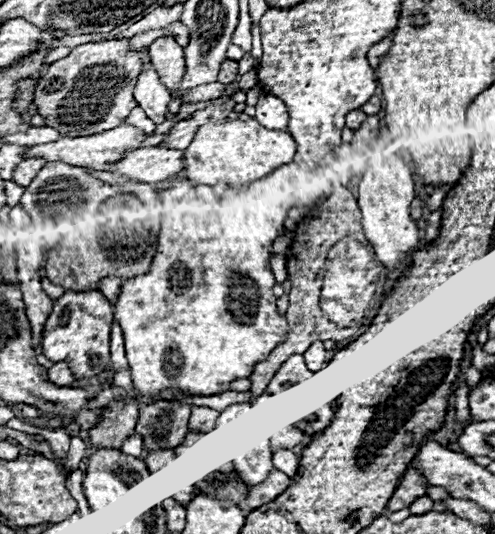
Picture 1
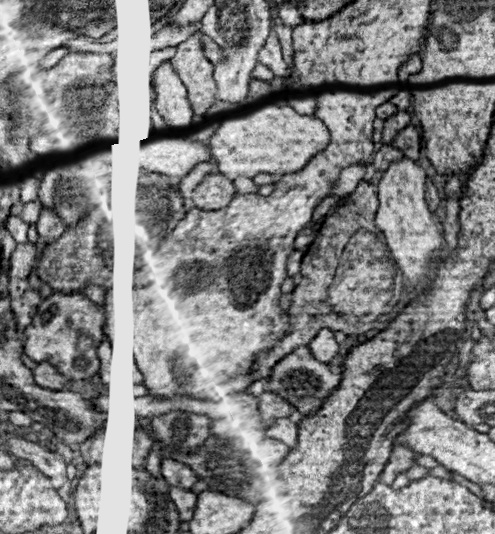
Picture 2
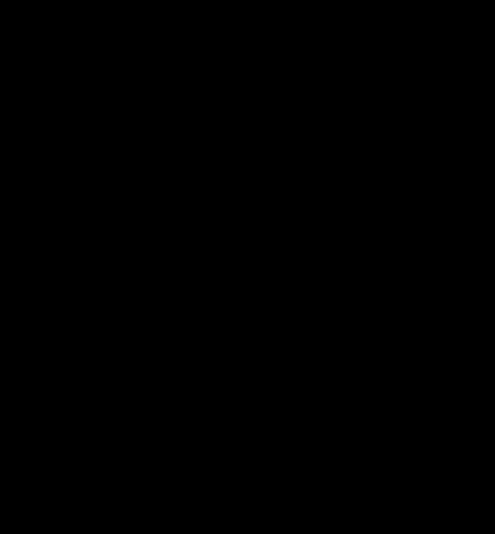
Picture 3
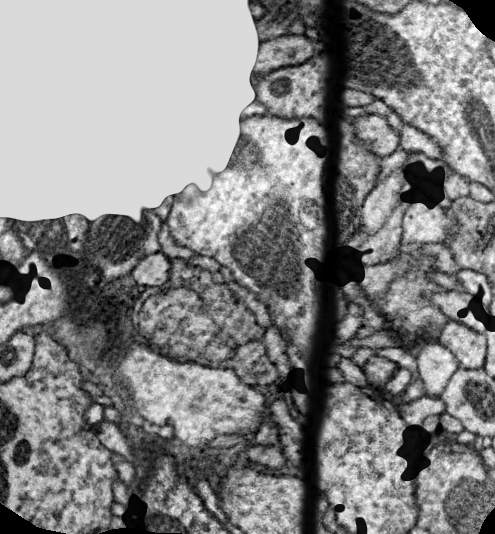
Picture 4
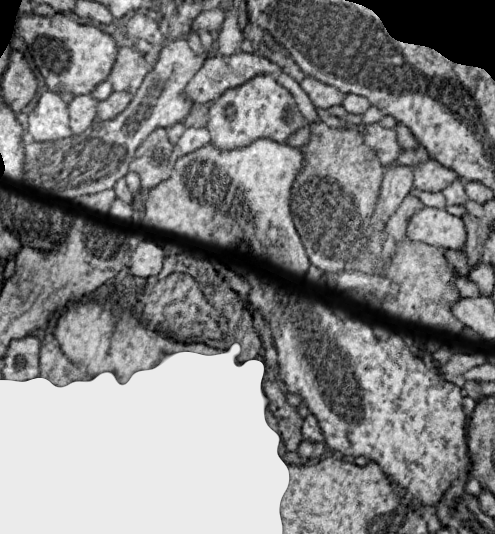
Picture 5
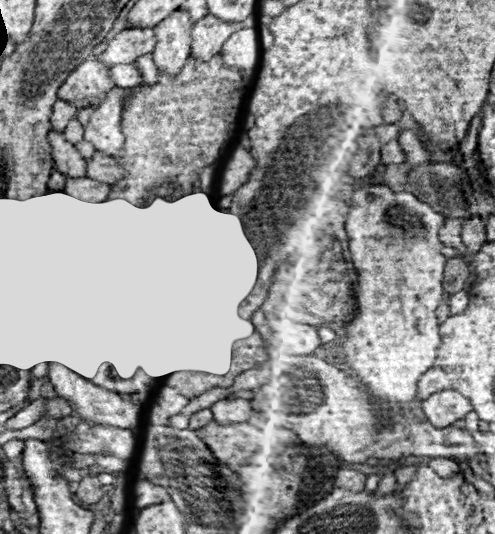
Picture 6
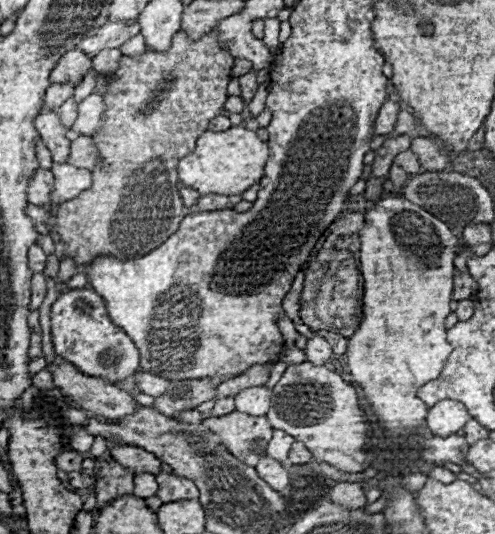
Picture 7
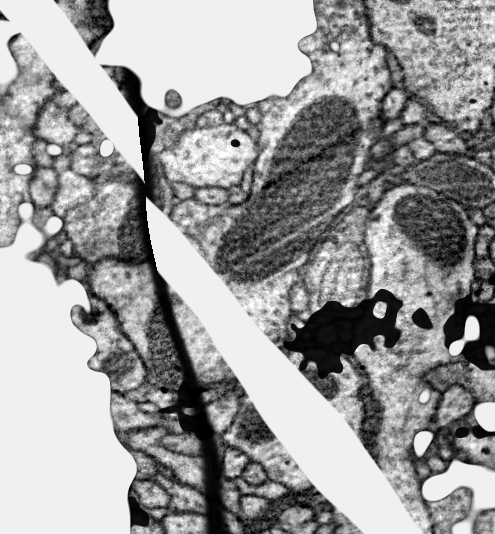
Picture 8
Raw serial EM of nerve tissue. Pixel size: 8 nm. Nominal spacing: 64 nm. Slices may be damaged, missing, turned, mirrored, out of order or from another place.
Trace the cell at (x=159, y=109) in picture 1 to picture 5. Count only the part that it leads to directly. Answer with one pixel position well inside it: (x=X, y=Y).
(x=479, y=315)

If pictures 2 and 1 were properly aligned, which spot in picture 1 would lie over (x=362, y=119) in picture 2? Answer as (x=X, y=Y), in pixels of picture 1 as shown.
(x=329, y=129)

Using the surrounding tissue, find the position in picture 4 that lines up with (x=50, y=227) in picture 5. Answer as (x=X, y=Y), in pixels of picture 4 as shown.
(x=59, y=227)

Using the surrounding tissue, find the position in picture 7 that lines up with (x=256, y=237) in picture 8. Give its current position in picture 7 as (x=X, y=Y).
(x=260, y=242)

